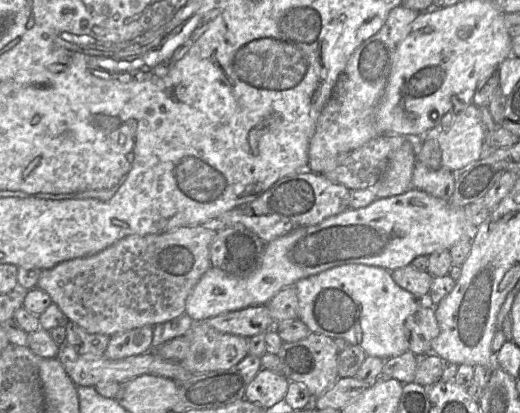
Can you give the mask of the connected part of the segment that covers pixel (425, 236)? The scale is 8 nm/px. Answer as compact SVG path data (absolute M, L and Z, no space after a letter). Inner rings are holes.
M411 187L403 194L377 198L363 208L348 208L324 219L319 224L296 229L267 243L260 264L245 277L234 276L221 269L210 267L188 296L185 313L195 322L250 306L266 305L281 289L293 286L298 280L346 264L382 267L392 272L410 265L418 256L429 256L436 251L449 250L467 237L472 240L472 232L473 229L467 222L464 208L456 207L449 201Z

